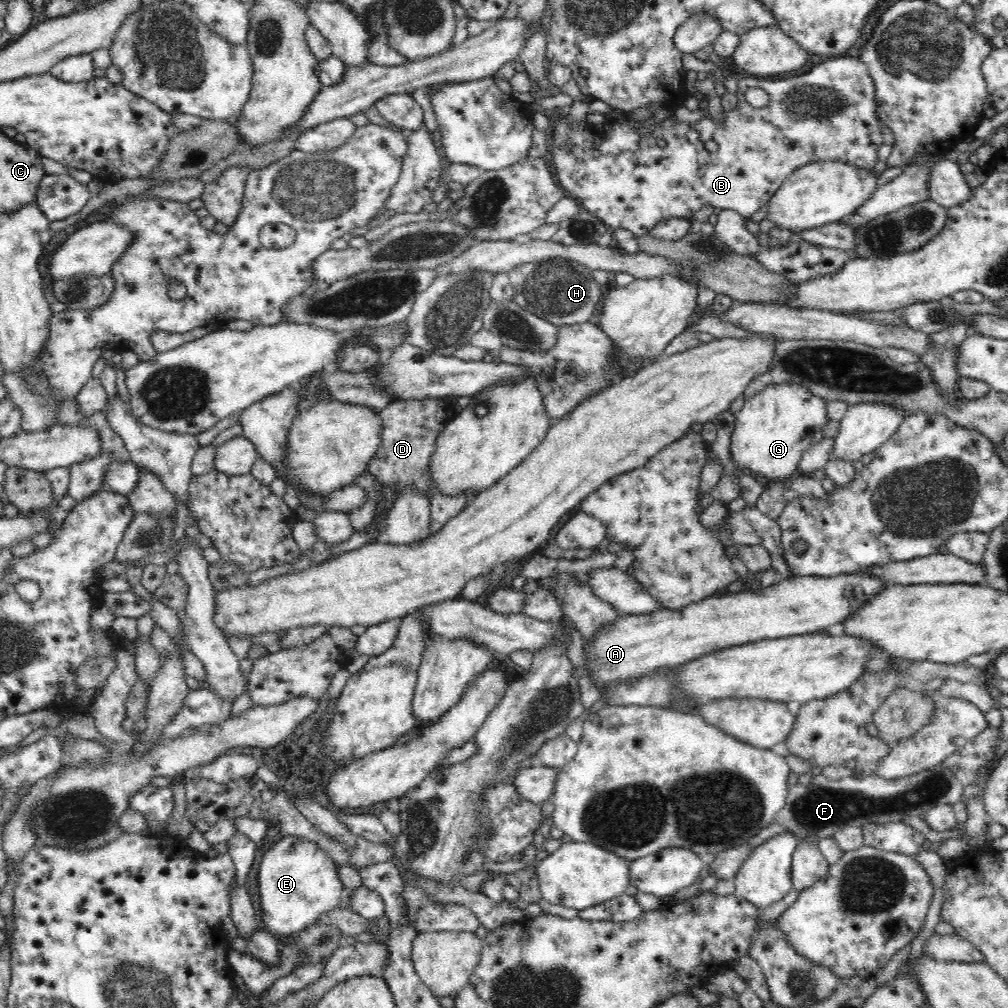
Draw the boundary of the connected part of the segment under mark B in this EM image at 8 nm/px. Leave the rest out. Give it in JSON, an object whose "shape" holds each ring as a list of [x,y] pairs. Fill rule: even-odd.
{"shape":[[[849,55],[835,59],[825,58],[820,64],[814,65],[808,71],[783,79],[778,79],[777,77],[760,79],[758,77],[741,75],[739,77],[739,87],[736,95],[738,108],[730,111],[724,110],[724,120],[722,122],[714,120],[709,115],[704,116],[698,122],[681,122],[680,118],[671,116],[662,123],[656,124],[654,129],[652,129],[652,134],[646,134],[646,136],[638,134],[628,124],[614,123],[611,119],[606,119],[603,124],[586,124],[586,128],[583,124],[580,124],[580,126],[573,128],[569,124],[568,117],[560,117],[553,122],[552,146],[549,147],[548,155],[552,169],[554,170],[555,180],[558,181],[557,184],[568,196],[577,200],[577,203],[582,206],[583,210],[596,215],[609,230],[626,228],[626,230],[630,230],[636,237],[639,237],[648,234],[662,219],[672,217],[694,218],[702,206],[713,206],[714,209],[718,208],[719,210],[736,210],[736,212],[747,219],[755,212],[758,212],[764,204],[767,204],[790,174],[794,173],[798,168],[801,168],[801,166],[811,164],[812,162],[828,160],[842,161],[848,163],[850,166],[858,166],[860,169],[870,170],[872,172],[877,172],[881,168],[878,159],[878,148],[885,144],[882,138],[881,124],[879,124],[879,120],[882,123],[882,119],[878,115],[878,109],[876,109],[874,81],[870,76],[868,65],[862,62],[862,59],[858,57],[852,58]],[[747,88],[762,88],[762,90],[765,90],[769,96],[768,105],[764,106],[764,108],[753,108],[746,101],[746,97],[744,97],[744,92],[746,92]],[[708,140],[716,142],[718,145],[716,152],[706,150],[706,142]],[[567,143],[572,143],[573,145],[569,150],[565,148]]]}

